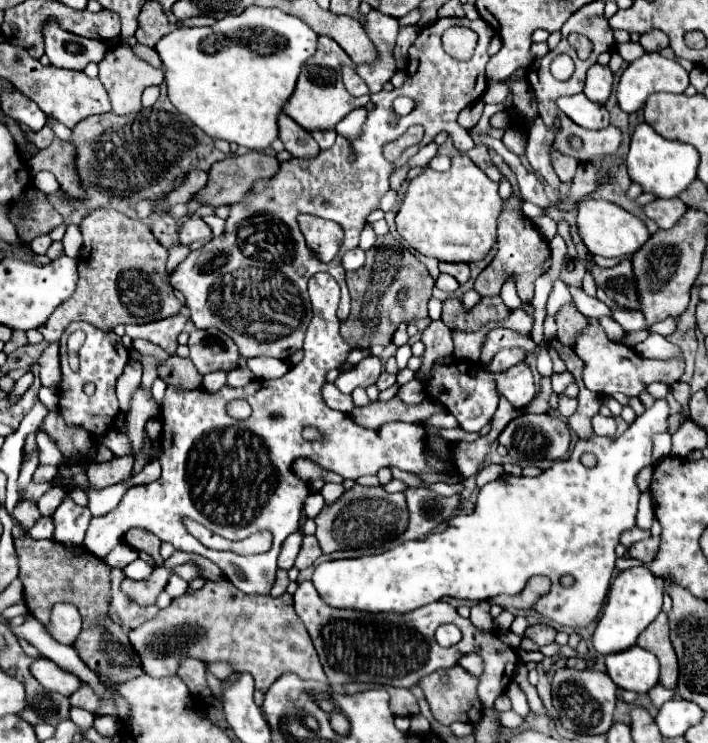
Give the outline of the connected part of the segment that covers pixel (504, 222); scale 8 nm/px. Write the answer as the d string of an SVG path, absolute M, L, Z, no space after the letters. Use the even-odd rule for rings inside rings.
M512 197L506 203L506 209L502 211L500 219L498 219L498 253L492 259L492 263L478 275L474 289L482 295L482 297L490 297L490 295L500 295L502 285L506 283L508 277L514 277L516 283L516 291L522 299L522 303L530 303L534 297L534 281L540 277L540 269L544 259L550 253L548 243L538 235L538 231L534 229L534 225L530 223L530 219L526 219L520 211L522 201Z

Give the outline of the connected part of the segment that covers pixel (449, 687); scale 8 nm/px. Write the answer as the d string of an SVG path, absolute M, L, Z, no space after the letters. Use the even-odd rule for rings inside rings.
M454 665L446 671L436 671L430 673L426 677L420 679L420 689L424 691L424 697L430 705L430 711L434 715L436 721L440 721L442 725L452 725L454 721L462 721L462 723L476 723L482 715L482 703L476 695L476 687L478 687L478 679L472 677L468 671L464 671L460 665Z

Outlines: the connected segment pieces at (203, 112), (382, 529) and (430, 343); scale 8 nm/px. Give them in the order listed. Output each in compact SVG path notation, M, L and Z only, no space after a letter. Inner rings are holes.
M248 7L242 15L238 15L238 17L236 17L236 15L226 15L222 21L216 21L216 25L212 25L212 27L178 27L178 29L174 29L172 33L168 33L166 37L162 37L162 39L158 41L156 51L158 51L160 59L164 61L162 65L164 65L164 79L166 79L166 85L168 85L168 99L170 99L170 103L172 103L180 113L188 115L190 121L192 121L196 127L200 127L206 135L210 135L212 139L226 139L228 143L238 143L238 145L244 145L244 147L248 147L248 149L262 151L262 149L268 149L270 143L278 137L278 115L280 115L280 111L282 111L282 105L286 103L286 99L290 99L290 93L294 91L294 85L296 85L296 79L298 79L298 75L300 75L300 69L302 69L304 61L314 55L314 51L316 51L316 41L318 41L318 35L316 35L304 21L300 21L298 17L286 15L286 13L282 13L282 11L278 11L278 9ZM244 29L256 29L258 33L260 33L260 31L272 31L272 33L276 35L276 41L278 41L276 51L274 51L274 53L268 53L268 55L260 55L260 53L256 53L250 45L240 43L240 41L236 39L236 35L238 35L238 31L244 31ZM226 37L232 37L232 43L230 43L230 45L226 45L226 41L224 41Z
M354 485L344 491L344 495L332 505L324 505L316 521L316 539L322 553L332 553L338 549L360 549L360 547L380 547L386 541L398 537L408 525L408 507L404 493L386 493L378 487Z
M432 321L430 327L422 333L421 341L426 345L426 353L422 355L424 365L416 373L416 379L420 379L420 381L424 379L422 375L426 373L426 369L430 369L438 357L452 353L452 331L446 327L443 321Z

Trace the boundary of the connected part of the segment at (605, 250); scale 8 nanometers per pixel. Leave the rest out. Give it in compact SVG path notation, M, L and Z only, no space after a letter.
M584 201L578 207L578 235L590 255L600 255L600 257L628 257L636 253L650 237L646 225L632 213L624 211L622 207L610 203L610 201Z

